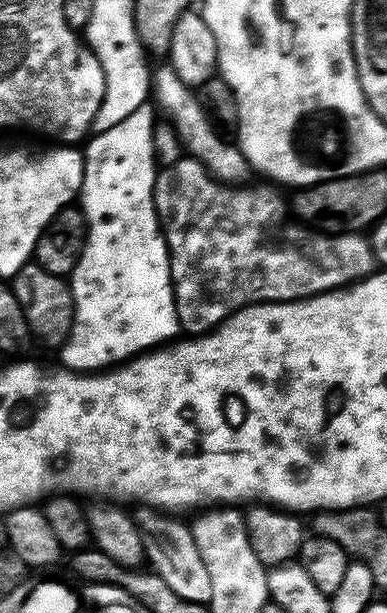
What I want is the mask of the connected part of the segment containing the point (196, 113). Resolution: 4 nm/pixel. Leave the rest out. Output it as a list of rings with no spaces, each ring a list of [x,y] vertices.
[[[172,66],[156,68],[152,76],[151,84],[152,94],[156,97],[156,106],[165,110],[168,122],[177,133],[181,141],[182,148],[192,158],[195,158],[204,165],[213,175],[213,178],[226,185],[245,185],[250,182],[251,168],[247,157],[241,152],[240,146],[236,142],[228,143],[226,136],[214,127],[213,123],[207,117],[203,109],[200,98],[195,94],[194,88],[189,87],[178,77]]]

